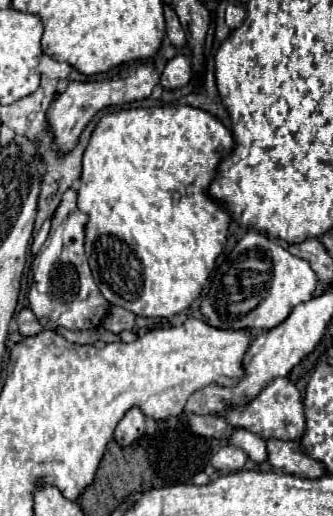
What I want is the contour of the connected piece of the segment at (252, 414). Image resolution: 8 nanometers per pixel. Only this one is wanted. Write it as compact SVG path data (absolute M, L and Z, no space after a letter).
M280 377L276 381L272 381L272 385L264 387L262 393L248 403L246 407L238 407L228 411L226 421L232 427L242 427L248 429L264 439L280 439L280 441L300 441L304 431L306 431L306 415L304 415L304 403L302 403L302 395L296 389L294 383L290 383L288 379Z

